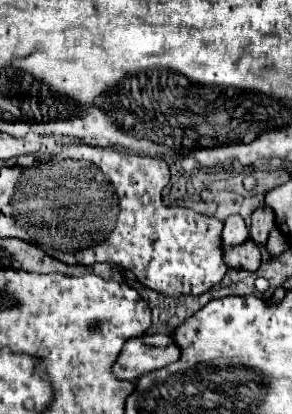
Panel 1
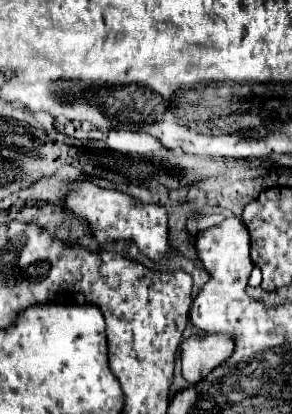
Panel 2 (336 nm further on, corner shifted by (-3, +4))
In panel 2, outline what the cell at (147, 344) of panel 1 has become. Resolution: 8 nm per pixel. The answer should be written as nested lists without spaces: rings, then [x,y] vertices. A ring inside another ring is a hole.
[[[221,334],[189,336],[179,348],[181,374],[189,384],[207,376],[215,366],[227,360],[233,352],[233,340]]]

